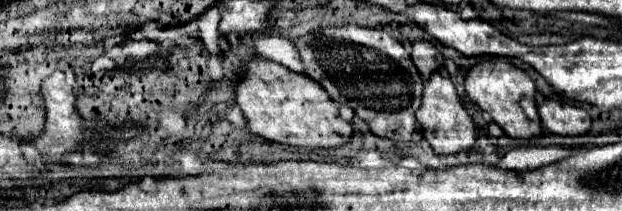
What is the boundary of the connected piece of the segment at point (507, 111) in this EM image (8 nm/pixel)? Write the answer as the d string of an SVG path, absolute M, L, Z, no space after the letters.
M497 57L475 63L465 75L465 91L467 97L487 111L509 137L535 137L543 133L539 113L535 111L535 83L513 63Z

